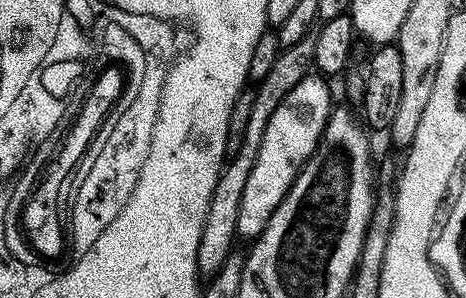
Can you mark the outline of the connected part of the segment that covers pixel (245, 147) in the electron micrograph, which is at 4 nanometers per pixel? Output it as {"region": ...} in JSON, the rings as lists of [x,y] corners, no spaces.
{"region":[[[313,34],[300,38],[296,46],[282,48],[275,64],[268,69],[268,74],[257,81],[253,89],[254,101],[252,114],[248,114],[248,123],[244,125],[244,142],[240,142],[240,150],[236,150],[223,163],[222,173],[216,178],[216,186],[212,190],[212,198],[208,202],[208,214],[204,214],[204,226],[200,230],[200,246],[196,250],[196,262],[199,273],[209,278],[224,266],[224,262],[235,251],[234,240],[238,233],[240,218],[240,198],[244,198],[244,185],[252,174],[252,166],[256,166],[256,154],[260,154],[260,142],[264,142],[264,130],[268,126],[268,118],[276,114],[276,106],[288,98],[288,94],[305,76],[311,75],[316,58],[316,38]]]}

